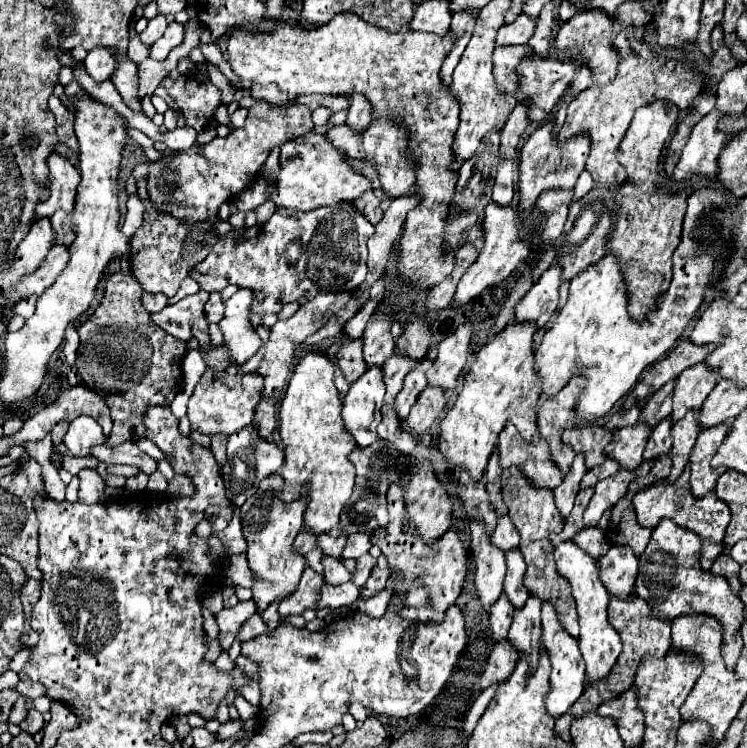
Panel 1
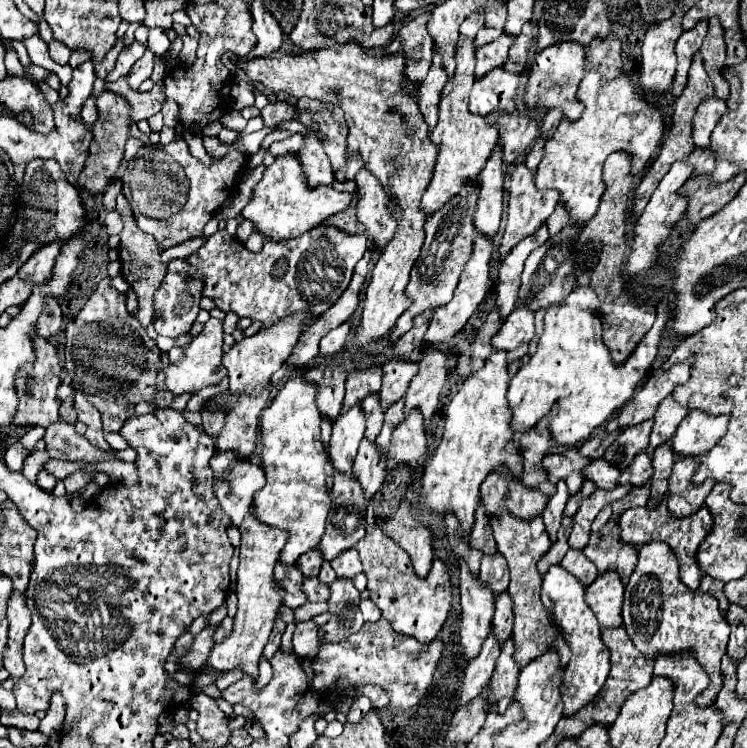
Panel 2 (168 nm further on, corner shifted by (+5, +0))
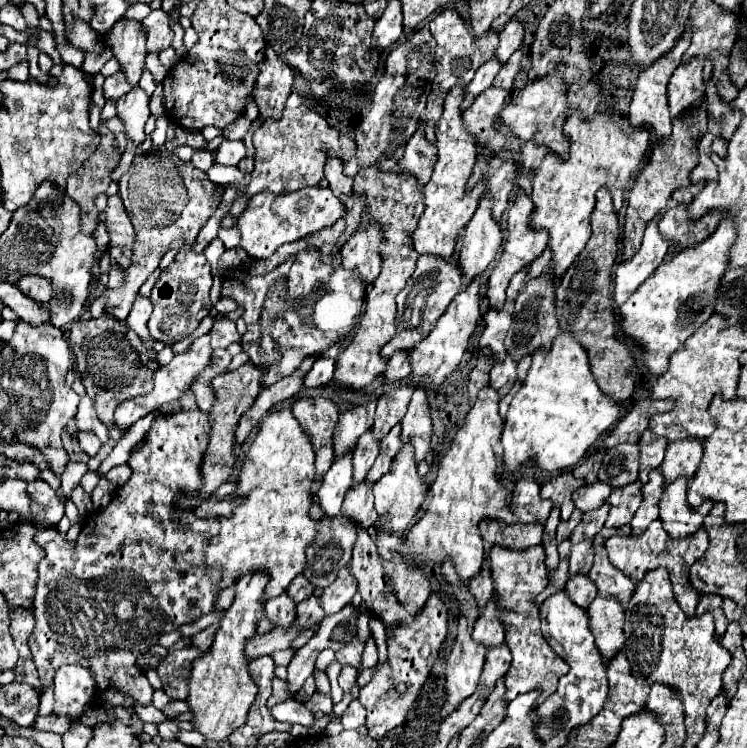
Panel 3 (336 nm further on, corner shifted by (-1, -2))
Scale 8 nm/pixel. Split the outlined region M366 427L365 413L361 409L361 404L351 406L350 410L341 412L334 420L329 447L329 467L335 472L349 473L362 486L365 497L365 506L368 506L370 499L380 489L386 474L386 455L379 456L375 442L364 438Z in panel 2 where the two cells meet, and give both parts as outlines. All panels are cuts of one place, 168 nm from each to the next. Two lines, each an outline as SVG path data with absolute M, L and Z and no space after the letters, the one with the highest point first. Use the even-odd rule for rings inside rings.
M361 404L351 406L350 410L335 418L329 441L329 467L335 472L351 472L365 427L366 418Z
M363 438L354 458L351 477L354 477L362 486L365 497L365 506L380 489L386 474L386 455L379 456L375 442Z

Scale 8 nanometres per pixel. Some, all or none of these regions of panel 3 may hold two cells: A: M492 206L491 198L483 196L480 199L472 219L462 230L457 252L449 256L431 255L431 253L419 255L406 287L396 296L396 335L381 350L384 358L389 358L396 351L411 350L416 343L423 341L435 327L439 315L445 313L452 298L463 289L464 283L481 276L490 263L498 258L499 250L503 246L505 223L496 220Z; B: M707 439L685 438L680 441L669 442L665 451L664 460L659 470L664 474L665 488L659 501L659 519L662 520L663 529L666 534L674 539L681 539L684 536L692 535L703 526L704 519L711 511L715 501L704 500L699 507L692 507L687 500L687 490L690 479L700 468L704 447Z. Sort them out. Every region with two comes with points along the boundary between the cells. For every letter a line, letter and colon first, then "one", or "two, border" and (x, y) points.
A: two, border (458, 251), (458, 262), (464, 282)
B: two, border (689, 479), (686, 476), (680, 475), (665, 484)

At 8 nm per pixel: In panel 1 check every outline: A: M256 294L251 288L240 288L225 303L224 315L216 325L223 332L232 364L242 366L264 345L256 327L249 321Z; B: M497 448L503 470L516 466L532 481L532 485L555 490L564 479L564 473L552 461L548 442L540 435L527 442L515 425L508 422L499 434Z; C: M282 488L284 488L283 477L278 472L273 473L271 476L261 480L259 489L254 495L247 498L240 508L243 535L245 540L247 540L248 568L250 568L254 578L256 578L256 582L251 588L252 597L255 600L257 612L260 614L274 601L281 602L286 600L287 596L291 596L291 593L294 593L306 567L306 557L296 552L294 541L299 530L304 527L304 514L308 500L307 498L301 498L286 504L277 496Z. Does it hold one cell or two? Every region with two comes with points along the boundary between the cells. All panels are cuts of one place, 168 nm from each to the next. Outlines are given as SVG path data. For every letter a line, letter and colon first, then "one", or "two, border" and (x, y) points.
A: one
B: one
C: one

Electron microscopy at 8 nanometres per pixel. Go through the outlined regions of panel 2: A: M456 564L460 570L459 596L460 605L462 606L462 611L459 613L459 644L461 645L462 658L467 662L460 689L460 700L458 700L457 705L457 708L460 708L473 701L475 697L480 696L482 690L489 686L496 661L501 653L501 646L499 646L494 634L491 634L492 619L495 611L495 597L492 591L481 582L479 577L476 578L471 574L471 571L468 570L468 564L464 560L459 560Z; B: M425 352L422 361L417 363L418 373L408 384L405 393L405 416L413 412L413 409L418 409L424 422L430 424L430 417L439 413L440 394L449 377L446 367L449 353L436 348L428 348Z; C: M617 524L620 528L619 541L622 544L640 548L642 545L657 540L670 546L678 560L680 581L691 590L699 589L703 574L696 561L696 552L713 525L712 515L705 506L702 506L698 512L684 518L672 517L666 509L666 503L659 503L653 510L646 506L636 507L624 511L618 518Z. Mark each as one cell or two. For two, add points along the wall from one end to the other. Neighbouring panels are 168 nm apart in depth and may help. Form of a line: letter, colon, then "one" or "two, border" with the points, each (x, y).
A: two, border (490, 634), (482, 641), (478, 655), (467, 662)
B: one
C: one

